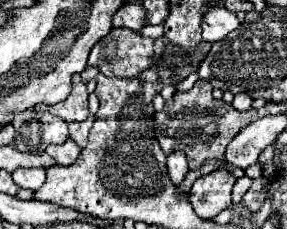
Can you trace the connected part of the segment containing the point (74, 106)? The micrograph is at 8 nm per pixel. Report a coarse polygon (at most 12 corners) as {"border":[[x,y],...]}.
{"border":[[73,75],[69,97],[57,105],[37,105],[67,123],[87,119],[87,87]]}

